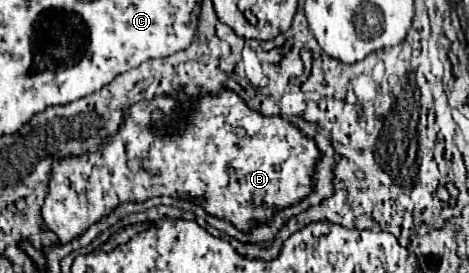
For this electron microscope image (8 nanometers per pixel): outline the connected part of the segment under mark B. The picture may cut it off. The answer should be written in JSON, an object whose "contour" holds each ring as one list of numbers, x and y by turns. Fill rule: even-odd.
{"contour":[[222,89,222,93,218,93,218,97,198,97,198,101,190,101,188,105,190,107,186,111,178,111,176,109,178,101,174,101,174,97,154,97,150,101,134,103,134,105,130,105,130,109,126,109,126,121,122,121,122,129,118,129,118,133,114,133,114,137,110,137,110,141,106,141,106,145,102,145,102,149,98,149,98,153,84,153,84,155,78,155,78,157,62,157,62,161,54,161,54,169,50,173,48,195,46,195,44,205,40,209,40,215,44,219,44,229,50,229,52,233,56,233,58,239,60,239,60,245,64,245,64,243,70,243,72,239,80,237,82,233,86,233,94,223,98,223,104,217,108,217,120,203,128,203,128,201,144,203,144,201,148,201,152,197,164,197,164,195,170,195,170,197,178,199,182,195,182,199,196,199,196,197,200,199,200,197,204,197,204,211,208,215,214,215,216,219,224,219,224,221,232,223,238,231,252,233,252,229,256,225,268,223,276,215,276,211,296,205,296,203,300,203,304,197,308,197,312,193,312,187,314,187,312,175,314,175,314,167,322,159,322,151,318,149,314,139,306,137,296,125,292,125,290,121,286,121,282,117,266,117,260,111,250,109,244,103,244,99,238,97,230,89],[156,109,160,109,162,115,164,115,164,119,160,123,152,121,152,113],[182,117,184,117,184,127,178,125,178,121]]}

